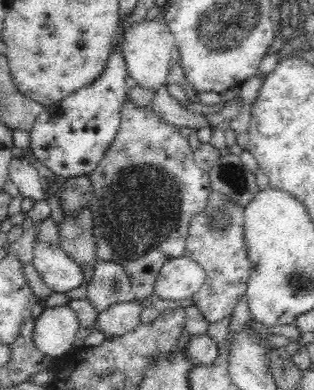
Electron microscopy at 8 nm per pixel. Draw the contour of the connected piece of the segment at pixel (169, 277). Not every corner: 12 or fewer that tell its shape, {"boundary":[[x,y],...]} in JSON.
{"boundary":[[188,255],[162,266],[153,292],[179,301],[196,294],[206,272]]}

